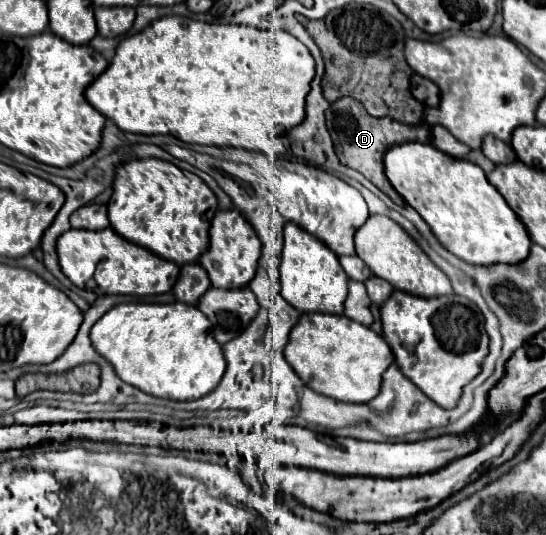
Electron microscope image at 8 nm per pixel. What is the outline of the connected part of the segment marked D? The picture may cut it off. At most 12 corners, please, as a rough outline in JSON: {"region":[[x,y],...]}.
{"region":[[352,97],[326,111],[338,159],[360,171],[396,205],[384,177],[390,145],[430,143],[430,127],[370,117]]}

